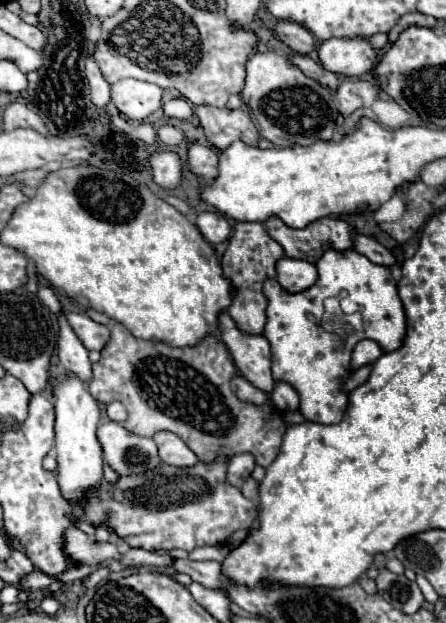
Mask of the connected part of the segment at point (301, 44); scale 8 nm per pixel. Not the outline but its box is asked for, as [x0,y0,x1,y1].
[275,21,315,55]

